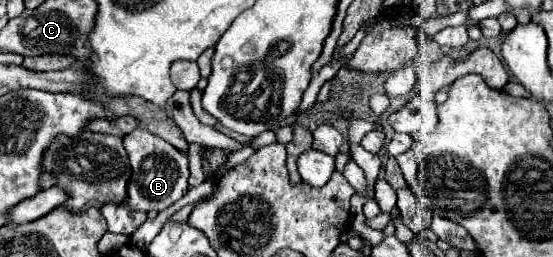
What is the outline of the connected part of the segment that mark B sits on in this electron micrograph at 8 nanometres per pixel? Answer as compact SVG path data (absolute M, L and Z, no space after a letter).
M133 130L123 138L125 150L129 154L131 162L131 180L129 180L129 202L127 206L131 210L143 210L143 212L161 212L169 208L173 202L177 202L185 192L187 192L187 178L189 178L189 168L187 168L187 156L167 144L165 140L151 136L145 130Z

